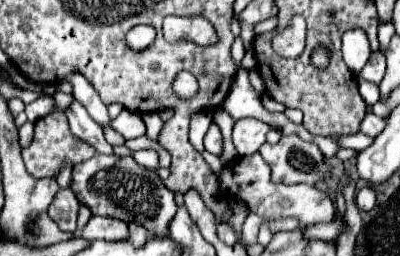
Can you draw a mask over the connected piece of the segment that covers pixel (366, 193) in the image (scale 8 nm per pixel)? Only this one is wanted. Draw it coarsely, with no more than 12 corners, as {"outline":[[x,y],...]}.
{"outline":[[373,187],[361,189],[356,204],[361,211],[368,212],[376,204]]}

